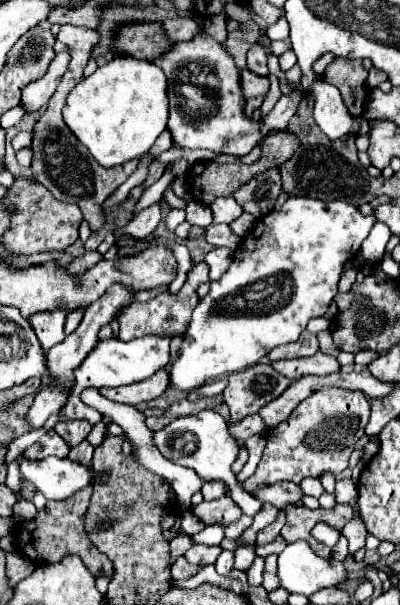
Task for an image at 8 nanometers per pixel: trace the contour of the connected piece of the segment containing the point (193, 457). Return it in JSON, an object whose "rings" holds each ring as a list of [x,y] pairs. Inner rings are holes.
{"rings":[[[205,410],[205,412],[199,412],[195,416],[185,416],[185,418],[173,420],[169,426],[155,432],[155,444],[163,452],[165,458],[169,458],[171,462],[177,462],[179,466],[193,468],[201,480],[227,482],[227,486],[231,490],[231,498],[247,516],[254,517],[262,508],[263,503],[253,498],[242,488],[241,483],[237,481],[236,475],[231,470],[233,462],[239,456],[239,444],[229,434],[229,426],[223,420],[223,416],[219,416],[217,412]]]}

